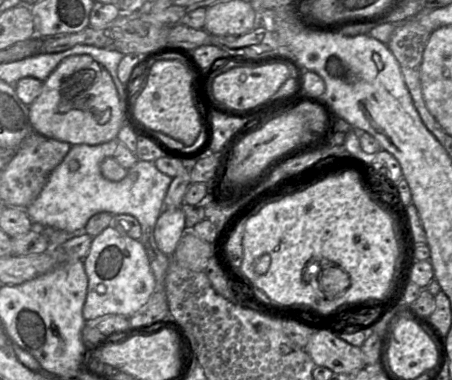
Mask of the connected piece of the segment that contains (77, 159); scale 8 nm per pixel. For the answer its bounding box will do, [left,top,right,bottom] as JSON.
[26,139,173,289]

